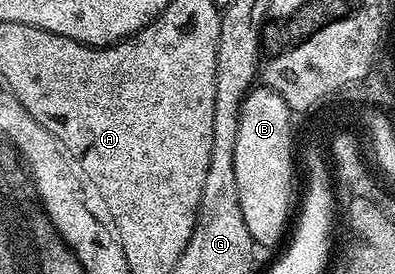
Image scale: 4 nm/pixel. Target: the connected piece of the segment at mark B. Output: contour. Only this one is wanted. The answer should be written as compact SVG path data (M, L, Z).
M266 85L256 86L243 99L237 125L237 145L233 153L233 165L237 169L237 197L241 197L245 226L260 248L275 247L284 242L283 230L291 215L293 144L290 115L284 106L276 91Z

